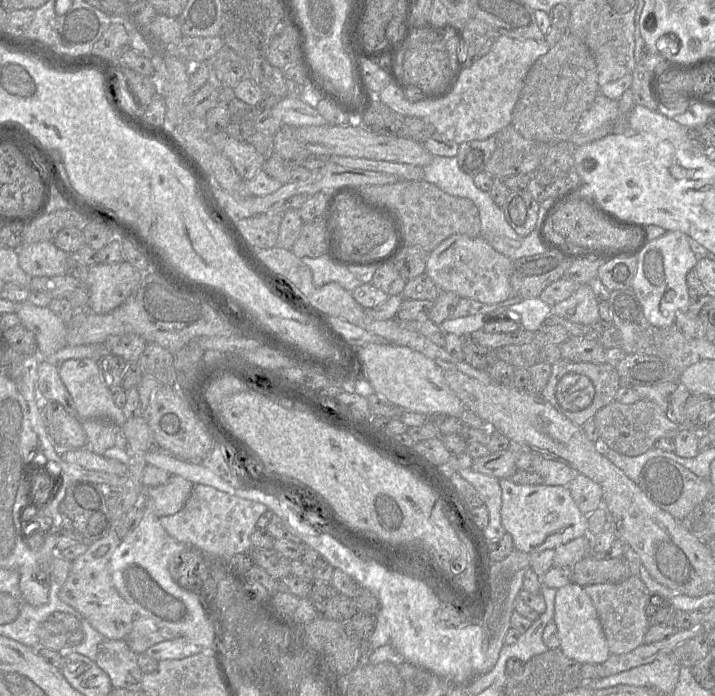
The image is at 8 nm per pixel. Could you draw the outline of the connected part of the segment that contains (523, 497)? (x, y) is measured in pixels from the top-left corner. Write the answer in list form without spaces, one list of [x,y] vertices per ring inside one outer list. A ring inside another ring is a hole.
[[[499,479],[501,487],[501,523],[512,536],[514,549],[532,553],[556,547],[572,539],[588,535],[587,516],[573,500],[568,486],[518,484]]]

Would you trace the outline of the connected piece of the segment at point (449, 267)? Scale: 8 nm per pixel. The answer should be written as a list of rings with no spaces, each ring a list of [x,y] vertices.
[[[454,234],[428,254],[425,272],[440,291],[451,291],[461,298],[495,304],[513,297],[510,285],[512,265],[512,260],[496,251],[482,236],[471,238]]]

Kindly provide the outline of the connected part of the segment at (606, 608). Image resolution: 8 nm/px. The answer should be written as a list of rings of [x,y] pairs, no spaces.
[[[631,575],[619,583],[587,585],[584,590],[596,608],[611,654],[626,654],[644,643],[644,636],[650,627],[645,614],[650,592],[639,576]]]

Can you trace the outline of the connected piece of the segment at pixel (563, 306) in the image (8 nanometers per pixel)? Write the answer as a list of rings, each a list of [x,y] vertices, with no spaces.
[[[578,284],[569,298],[552,306],[552,315],[578,324],[593,324],[600,321],[598,303],[589,284]]]

